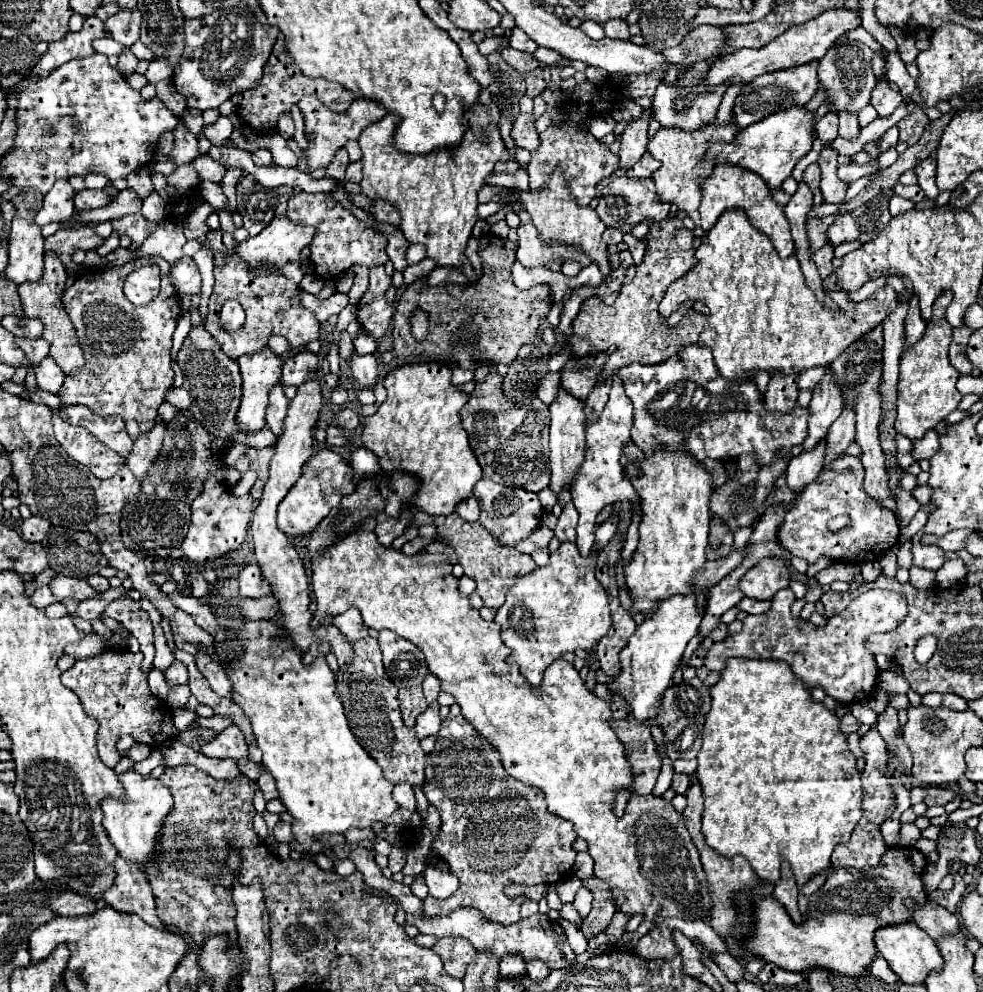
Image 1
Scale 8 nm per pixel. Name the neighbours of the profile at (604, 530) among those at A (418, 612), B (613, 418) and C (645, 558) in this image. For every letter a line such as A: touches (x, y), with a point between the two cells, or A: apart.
A: touches (517, 664)
B: touches (592, 545)
C: apart

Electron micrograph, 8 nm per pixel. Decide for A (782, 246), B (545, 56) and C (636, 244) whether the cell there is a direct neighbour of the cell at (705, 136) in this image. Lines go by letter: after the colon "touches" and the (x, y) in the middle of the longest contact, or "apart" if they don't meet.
A: touches (701, 193)
B: apart
C: apart

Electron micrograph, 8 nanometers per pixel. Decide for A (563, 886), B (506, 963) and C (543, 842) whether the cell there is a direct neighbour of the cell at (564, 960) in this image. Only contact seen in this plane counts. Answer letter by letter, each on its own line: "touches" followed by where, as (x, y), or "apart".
A: apart
B: touches (513, 954)
C: touches (471, 907)

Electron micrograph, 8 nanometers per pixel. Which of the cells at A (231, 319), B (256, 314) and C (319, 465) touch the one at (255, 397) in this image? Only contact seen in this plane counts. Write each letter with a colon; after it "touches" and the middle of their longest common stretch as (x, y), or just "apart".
A: apart
B: touches (252, 352)
C: apart

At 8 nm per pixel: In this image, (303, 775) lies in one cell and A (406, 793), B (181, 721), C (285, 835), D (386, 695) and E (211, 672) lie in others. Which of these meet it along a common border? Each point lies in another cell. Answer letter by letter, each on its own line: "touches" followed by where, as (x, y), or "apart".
A: touches (393, 796)
B: apart
C: touches (292, 831)
D: touches (355, 736)
E: touches (227, 676)

